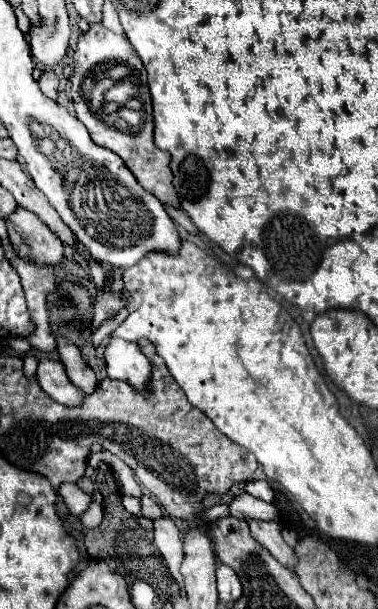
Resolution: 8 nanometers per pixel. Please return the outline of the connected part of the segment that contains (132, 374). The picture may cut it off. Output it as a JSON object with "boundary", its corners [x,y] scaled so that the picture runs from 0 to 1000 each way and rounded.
{"boundary":[[[291,557],[280,576],[280,612],[291,622],[323,622],[360,639],[392,639],[397,629],[397,593],[370,576],[370,570],[333,557]]]}

